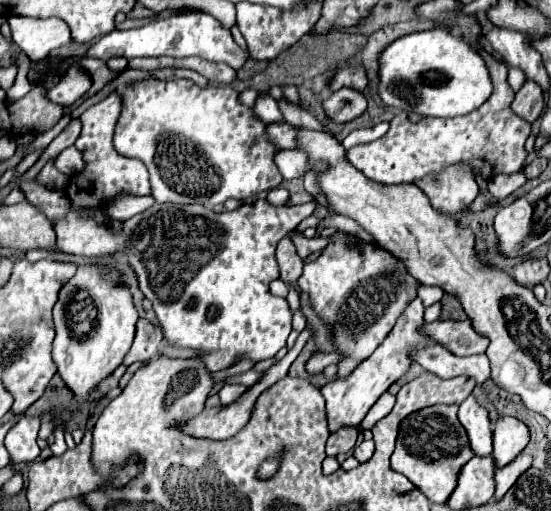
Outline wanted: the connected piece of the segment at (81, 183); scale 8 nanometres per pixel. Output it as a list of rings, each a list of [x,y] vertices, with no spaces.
[[[110,93],[100,103],[88,107],[82,115],[82,133],[76,141],[76,149],[84,155],[84,171],[70,177],[70,183],[66,187],[66,197],[70,201],[70,213],[62,219],[56,219],[52,223],[56,231],[56,245],[60,251],[82,255],[82,257],[102,257],[105,253],[116,255],[116,247],[113,247],[113,234],[109,224],[100,224],[94,219],[94,211],[102,209],[104,201],[108,197],[116,195],[150,195],[150,181],[148,171],[140,159],[122,157],[112,147],[112,135],[116,127],[116,119],[120,115],[122,103],[116,93]]]

